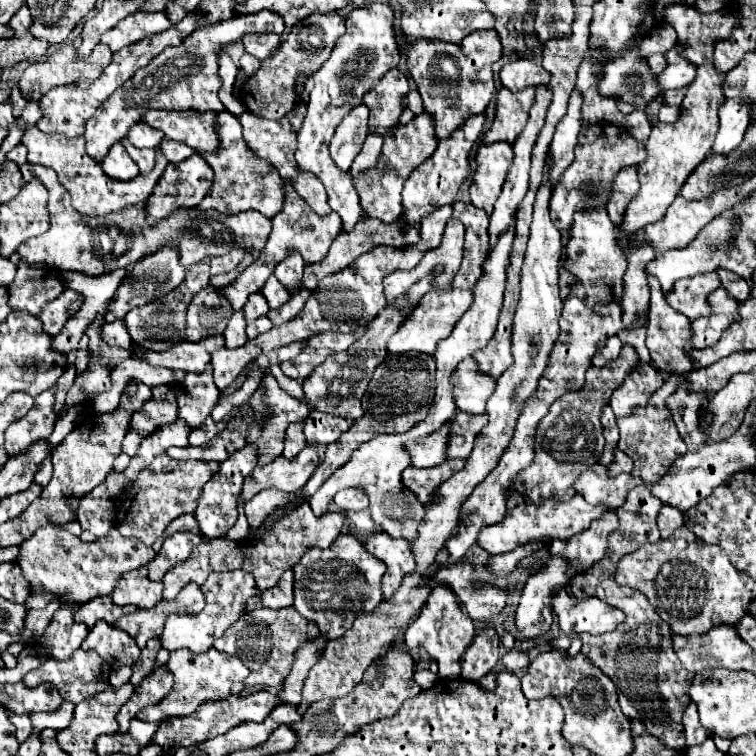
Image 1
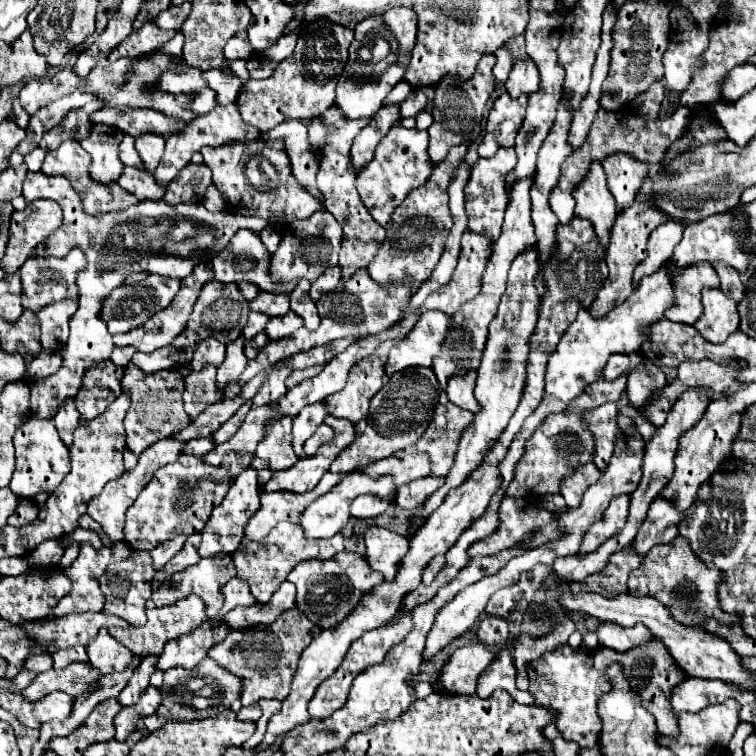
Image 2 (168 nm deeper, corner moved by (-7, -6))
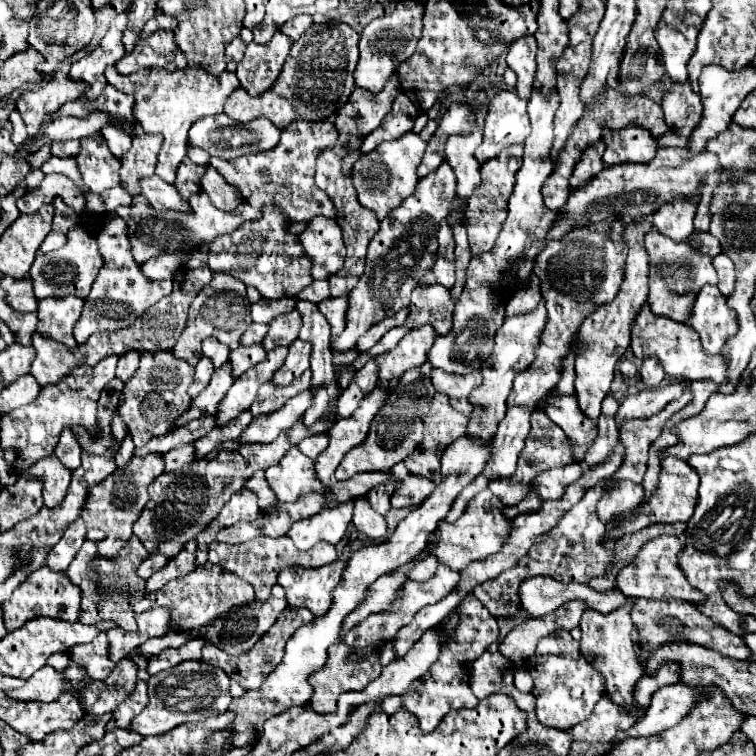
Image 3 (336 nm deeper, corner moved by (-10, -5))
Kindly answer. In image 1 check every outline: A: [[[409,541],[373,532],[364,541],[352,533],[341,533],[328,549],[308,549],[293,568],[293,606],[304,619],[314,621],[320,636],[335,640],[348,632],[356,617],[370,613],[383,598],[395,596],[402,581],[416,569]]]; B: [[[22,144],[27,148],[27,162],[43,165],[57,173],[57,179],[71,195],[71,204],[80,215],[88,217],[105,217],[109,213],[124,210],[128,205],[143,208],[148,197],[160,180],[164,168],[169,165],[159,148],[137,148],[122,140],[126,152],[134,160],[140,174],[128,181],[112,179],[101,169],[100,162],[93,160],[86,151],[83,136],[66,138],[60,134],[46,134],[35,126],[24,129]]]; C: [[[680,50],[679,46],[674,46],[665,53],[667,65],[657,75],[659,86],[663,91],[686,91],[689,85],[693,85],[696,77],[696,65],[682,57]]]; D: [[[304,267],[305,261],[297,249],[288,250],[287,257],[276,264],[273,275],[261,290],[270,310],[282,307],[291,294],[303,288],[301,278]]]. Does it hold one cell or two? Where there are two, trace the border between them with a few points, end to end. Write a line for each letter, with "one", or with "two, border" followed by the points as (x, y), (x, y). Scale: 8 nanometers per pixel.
A: two, border (364, 541), (365, 548), (385, 565), (385, 571), (380, 579), (380, 590), (383, 597)
B: two, border (157, 148), (154, 167), (147, 173), (140, 174)
C: one
D: two, border (273, 274), (282, 283), (291, 293)

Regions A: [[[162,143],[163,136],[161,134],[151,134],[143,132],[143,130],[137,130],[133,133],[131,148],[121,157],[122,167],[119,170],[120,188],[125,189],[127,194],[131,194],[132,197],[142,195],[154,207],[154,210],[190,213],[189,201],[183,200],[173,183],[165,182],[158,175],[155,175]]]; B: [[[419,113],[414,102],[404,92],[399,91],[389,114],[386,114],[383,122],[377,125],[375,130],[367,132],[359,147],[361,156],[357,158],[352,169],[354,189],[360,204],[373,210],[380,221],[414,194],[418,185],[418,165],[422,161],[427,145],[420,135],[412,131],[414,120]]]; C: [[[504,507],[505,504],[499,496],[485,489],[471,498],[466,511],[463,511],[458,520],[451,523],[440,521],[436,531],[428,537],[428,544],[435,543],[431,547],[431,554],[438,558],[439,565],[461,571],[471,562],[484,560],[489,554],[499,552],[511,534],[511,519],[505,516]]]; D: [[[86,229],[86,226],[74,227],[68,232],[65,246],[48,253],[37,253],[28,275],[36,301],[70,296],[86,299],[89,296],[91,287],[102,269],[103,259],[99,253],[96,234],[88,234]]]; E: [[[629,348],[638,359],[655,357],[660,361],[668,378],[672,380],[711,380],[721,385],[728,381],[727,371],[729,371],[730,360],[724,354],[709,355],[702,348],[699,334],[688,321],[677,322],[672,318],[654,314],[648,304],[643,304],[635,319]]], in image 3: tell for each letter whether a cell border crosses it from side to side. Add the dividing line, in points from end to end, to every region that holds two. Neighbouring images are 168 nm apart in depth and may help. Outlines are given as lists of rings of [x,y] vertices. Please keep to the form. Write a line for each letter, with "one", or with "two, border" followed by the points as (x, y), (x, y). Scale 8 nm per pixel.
A: two, border (154, 175), (145, 176), (138, 182), (139, 194)
B: two, border (411, 131), (406, 131), (399, 137), (382, 141), (367, 153), (361, 154)
C: one
D: one
E: one

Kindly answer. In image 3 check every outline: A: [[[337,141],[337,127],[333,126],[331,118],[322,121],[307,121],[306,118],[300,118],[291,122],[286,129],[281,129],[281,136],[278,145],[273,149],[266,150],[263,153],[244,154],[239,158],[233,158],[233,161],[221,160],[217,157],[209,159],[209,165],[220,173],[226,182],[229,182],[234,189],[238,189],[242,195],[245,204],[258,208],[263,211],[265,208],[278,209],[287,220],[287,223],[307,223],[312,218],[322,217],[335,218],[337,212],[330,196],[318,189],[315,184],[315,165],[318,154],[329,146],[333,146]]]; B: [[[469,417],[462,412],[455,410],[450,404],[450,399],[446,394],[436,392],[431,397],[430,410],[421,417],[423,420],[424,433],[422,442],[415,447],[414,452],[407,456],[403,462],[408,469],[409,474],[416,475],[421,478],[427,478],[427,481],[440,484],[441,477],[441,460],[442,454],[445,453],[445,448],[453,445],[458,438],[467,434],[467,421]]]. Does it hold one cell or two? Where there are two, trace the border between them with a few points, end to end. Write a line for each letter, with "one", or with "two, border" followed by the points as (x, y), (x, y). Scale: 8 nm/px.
A: one
B: one

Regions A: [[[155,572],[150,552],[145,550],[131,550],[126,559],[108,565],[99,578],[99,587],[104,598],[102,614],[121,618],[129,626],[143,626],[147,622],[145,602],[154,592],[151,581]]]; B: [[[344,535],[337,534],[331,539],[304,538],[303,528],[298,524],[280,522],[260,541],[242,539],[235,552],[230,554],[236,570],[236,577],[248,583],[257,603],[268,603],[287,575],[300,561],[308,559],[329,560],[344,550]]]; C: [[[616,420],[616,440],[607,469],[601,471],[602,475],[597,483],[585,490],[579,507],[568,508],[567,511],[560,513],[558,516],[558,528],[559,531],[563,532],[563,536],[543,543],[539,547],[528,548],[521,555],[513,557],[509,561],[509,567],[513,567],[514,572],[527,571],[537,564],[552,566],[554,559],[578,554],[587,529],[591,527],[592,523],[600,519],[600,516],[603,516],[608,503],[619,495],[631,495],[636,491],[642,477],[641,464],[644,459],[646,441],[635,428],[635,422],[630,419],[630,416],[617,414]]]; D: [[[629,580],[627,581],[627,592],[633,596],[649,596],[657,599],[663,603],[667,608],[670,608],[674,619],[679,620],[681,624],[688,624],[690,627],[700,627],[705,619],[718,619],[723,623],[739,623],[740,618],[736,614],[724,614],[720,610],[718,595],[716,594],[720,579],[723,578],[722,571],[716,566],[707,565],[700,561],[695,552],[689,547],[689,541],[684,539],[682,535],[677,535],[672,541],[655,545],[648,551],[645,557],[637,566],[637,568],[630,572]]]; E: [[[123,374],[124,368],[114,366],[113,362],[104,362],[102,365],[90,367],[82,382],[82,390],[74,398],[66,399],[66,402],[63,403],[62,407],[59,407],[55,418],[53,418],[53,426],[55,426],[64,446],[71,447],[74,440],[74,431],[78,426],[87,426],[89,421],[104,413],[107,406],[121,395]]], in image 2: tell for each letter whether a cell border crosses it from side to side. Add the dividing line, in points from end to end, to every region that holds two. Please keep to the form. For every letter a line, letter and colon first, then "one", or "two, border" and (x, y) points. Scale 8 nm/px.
A: one
B: one
C: one
D: one
E: two, border (74, 398), (73, 402), (79, 413), (78, 420), (80, 425)

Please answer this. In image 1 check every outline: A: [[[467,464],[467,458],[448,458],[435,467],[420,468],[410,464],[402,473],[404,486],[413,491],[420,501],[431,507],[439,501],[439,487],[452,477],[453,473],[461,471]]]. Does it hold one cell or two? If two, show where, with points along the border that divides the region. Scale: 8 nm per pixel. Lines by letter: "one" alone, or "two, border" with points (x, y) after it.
A: one

